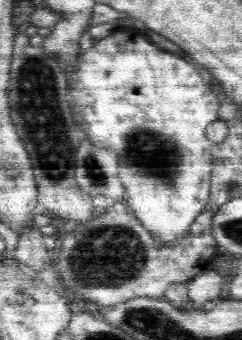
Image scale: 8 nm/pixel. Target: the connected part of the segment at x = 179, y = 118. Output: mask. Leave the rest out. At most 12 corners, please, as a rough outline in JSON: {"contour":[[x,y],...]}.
{"contour":[[132,26],[84,51],[71,114],[161,245],[211,192],[218,96]]}

